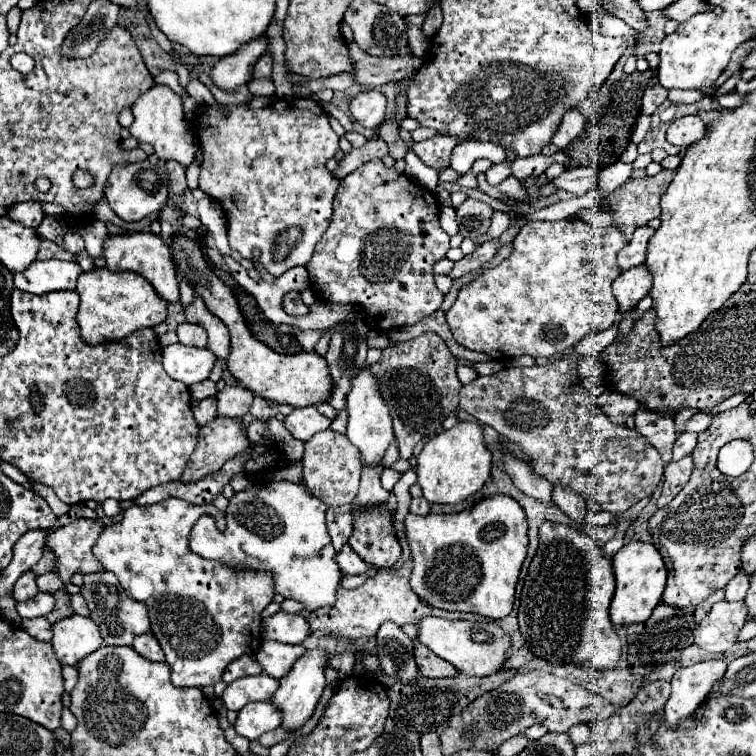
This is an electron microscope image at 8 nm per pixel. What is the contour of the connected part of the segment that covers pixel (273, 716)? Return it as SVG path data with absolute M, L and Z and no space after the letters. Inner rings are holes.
M248 703L242 711L238 711L238 719L234 729L238 735L246 739L260 739L264 733L276 729L280 725L280 713L272 709L272 703Z

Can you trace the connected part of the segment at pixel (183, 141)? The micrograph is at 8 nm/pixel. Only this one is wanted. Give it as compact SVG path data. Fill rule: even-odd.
M154 85L152 91L144 93L144 97L136 101L136 107L132 107L132 113L134 113L134 123L130 125L132 137L136 137L140 143L152 145L158 159L162 161L174 159L184 167L188 167L194 161L194 155L198 151L194 129L184 121L180 97L168 85Z

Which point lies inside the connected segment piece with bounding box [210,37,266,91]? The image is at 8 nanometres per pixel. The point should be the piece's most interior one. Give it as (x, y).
(229, 73)

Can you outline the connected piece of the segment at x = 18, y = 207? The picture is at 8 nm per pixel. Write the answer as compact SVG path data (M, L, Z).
M26 201L26 203L16 203L8 209L8 219L12 221L20 221L26 227L38 227L40 221L44 219L44 211L40 209L40 205L36 201Z

